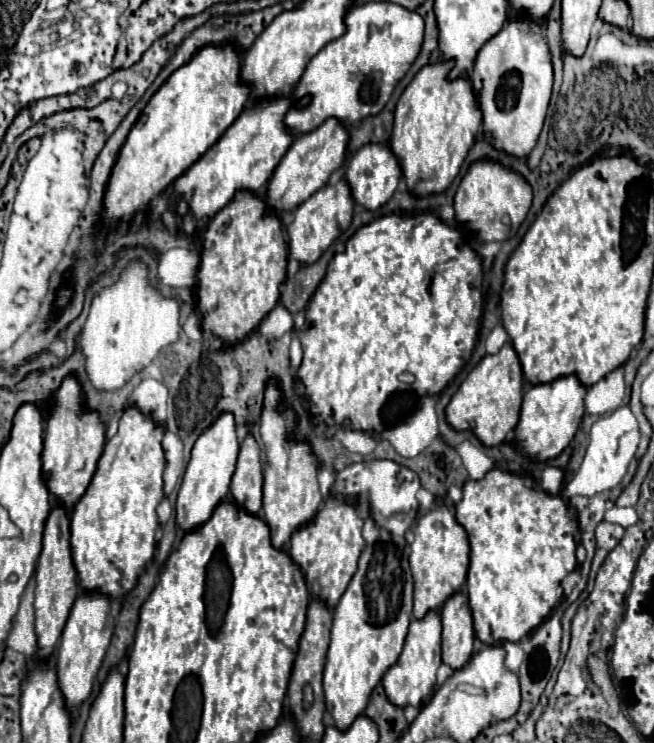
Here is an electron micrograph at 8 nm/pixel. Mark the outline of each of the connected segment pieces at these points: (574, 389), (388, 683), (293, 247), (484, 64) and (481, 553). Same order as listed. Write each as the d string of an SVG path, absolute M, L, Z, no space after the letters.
M576 375L560 377L552 383L532 385L524 393L520 421L514 431L514 447L536 461L550 461L556 459L576 435L576 429L584 415L584 395L586 387L578 381Z
M430 611L420 621L418 619L410 621L404 651L398 657L398 661L382 677L382 687L392 705L396 705L396 707L412 705L412 707L420 709L430 699L430 695L436 689L436 671L442 663L440 661L440 633L442 633L442 623L440 623L440 615L436 611Z
M344 179L316 191L302 205L298 205L294 213L294 221L286 229L288 257L296 259L300 265L314 265L322 257L322 253L332 245L332 241L338 239L338 235L350 227L352 209L354 209L354 201L352 195L348 193L348 183Z
M528 17L508 19L500 33L480 49L470 81L484 115L484 139L496 151L528 157L538 143L552 93L552 63L544 27Z
M498 469L488 471L486 477L480 479L480 481L468 481L464 485L462 493L464 493L464 497L454 507L454 511L456 511L456 521L464 527L464 531L468 533L468 541L470 541L470 569L468 569L468 579L466 579L466 593L470 597L470 609L472 609L472 617L474 617L476 637L484 645L500 645L500 643L506 643L506 641L518 643L520 639L524 639L526 635L530 635L546 619L546 615L556 607L556 603L560 601L560 597L562 597L562 579L568 573L572 573L574 567L576 567L576 541L574 541L574 533L576 533L578 525L572 519L570 507L568 507L568 503L562 497L552 497L552 495L548 495L544 491L528 489L528 487L524 487L524 483L522 483L520 477L510 475L510 473L502 473Z

